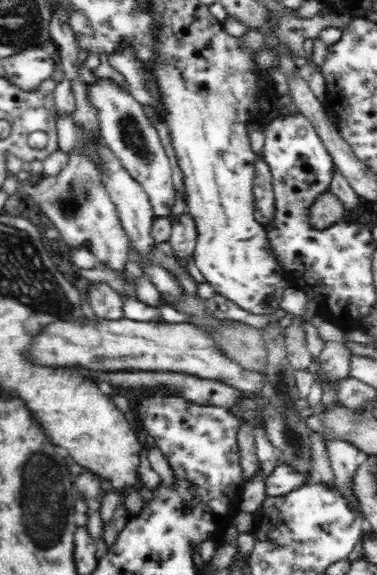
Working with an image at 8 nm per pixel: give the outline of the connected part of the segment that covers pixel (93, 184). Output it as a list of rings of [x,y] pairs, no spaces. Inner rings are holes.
[[[83,152],[67,153],[69,164],[57,175],[43,176],[37,179],[35,186],[29,186],[25,192],[38,208],[55,224],[61,240],[74,248],[87,248],[95,255],[99,265],[111,269],[125,283],[129,283],[135,291],[135,298],[139,302],[158,309],[163,306],[159,300],[159,291],[149,280],[143,277],[126,276],[124,270],[129,262],[128,246],[129,239],[122,227],[116,206],[113,204],[97,162],[91,156],[84,156]]]

